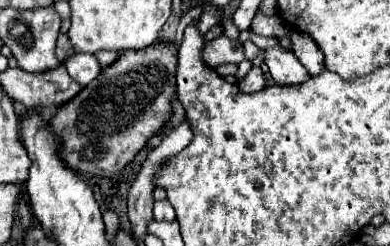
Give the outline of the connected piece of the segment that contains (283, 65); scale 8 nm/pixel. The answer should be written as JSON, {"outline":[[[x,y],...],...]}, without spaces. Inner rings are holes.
{"outline":[[[281,47],[265,49],[265,63],[269,67],[271,77],[279,85],[297,85],[309,77],[309,73],[301,65],[301,61],[295,59],[295,53],[281,49]]]}

